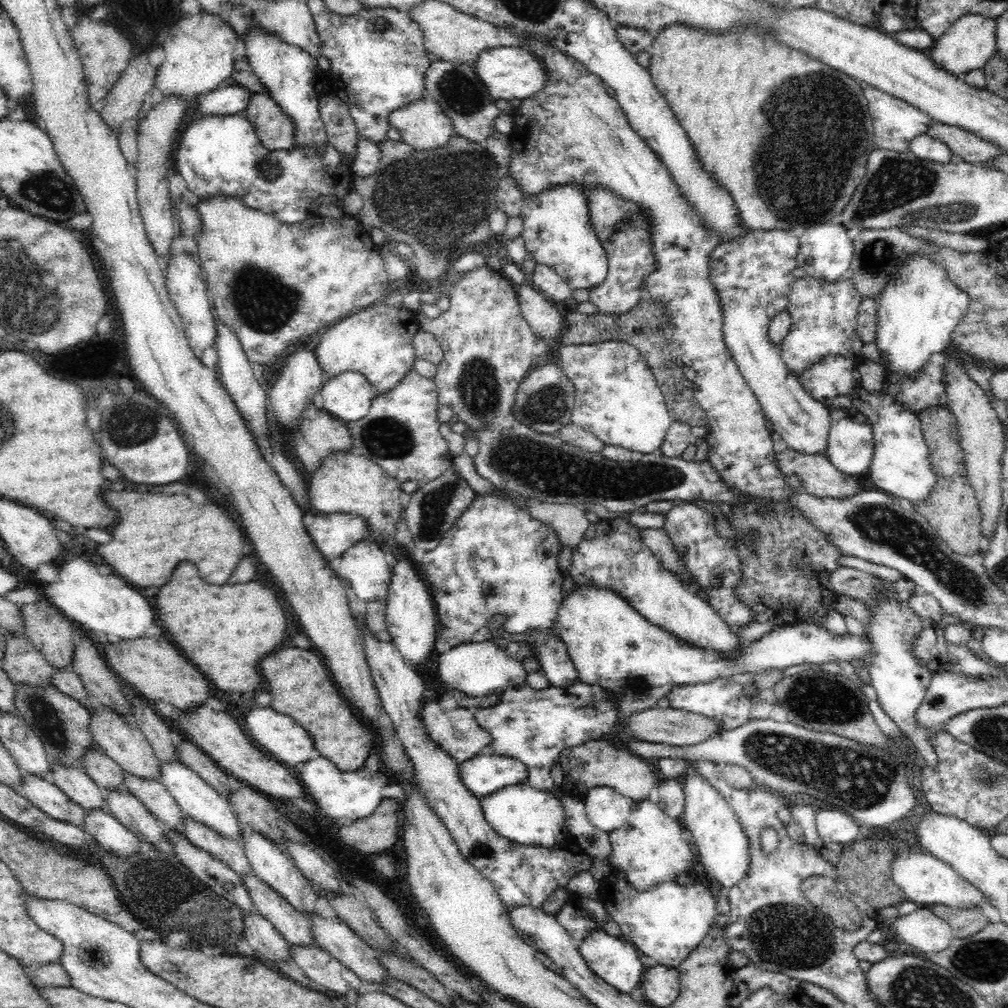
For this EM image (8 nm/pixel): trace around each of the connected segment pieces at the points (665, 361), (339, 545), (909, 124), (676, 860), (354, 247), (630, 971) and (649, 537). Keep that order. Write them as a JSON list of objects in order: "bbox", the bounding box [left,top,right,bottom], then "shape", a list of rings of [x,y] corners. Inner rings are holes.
[{"bbox":[558,283,707,426],"shape":[[[646,283],[641,285],[641,299],[638,304],[634,305],[628,312],[622,314],[605,315],[604,313],[594,313],[587,315],[579,311],[571,311],[566,315],[568,328],[566,332],[561,333],[558,340],[563,345],[579,346],[580,344],[597,344],[610,340],[626,342],[636,348],[643,358],[646,359],[650,366],[657,385],[661,393],[668,402],[669,412],[674,420],[680,421],[693,426],[707,426],[706,411],[699,407],[699,404],[694,398],[693,381],[685,380],[682,372],[682,367],[676,365],[670,353],[665,335],[663,334],[663,312],[660,307],[652,300]]]},{"bbox":[305,512,369,562],"shape":[[[332,512],[332,514],[314,513],[307,516],[308,526],[305,528],[310,535],[313,545],[320,551],[322,558],[326,562],[339,560],[340,556],[346,552],[346,548],[354,546],[369,536],[367,524],[361,516],[357,514],[346,514],[345,512]]]},{"bbox":[859,81,934,152],"shape":[[[863,81],[859,85],[864,90],[864,96],[869,104],[870,116],[873,120],[873,143],[876,149],[884,148],[896,152],[908,151],[911,139],[924,134],[928,126],[934,123],[934,120],[925,112],[920,112],[917,108],[914,108],[914,105],[908,104],[895,96],[890,96]]]},{"bbox":[607,796,694,892],"shape":[[[654,796],[632,804],[626,824],[610,832],[611,851],[607,862],[613,870],[622,871],[628,882],[638,892],[646,892],[662,882],[671,882],[681,872],[686,872],[694,862],[694,852],[682,838],[683,826],[672,819],[656,803]]]},{"bbox":[196,196,390,383],"shape":[[[229,196],[202,198],[196,205],[196,208],[203,225],[203,230],[197,235],[197,252],[201,258],[203,274],[206,275],[209,299],[216,311],[216,318],[236,333],[236,337],[240,340],[242,349],[248,359],[250,359],[250,362],[258,362],[265,368],[266,381],[268,383],[277,376],[285,356],[304,343],[304,340],[300,340],[300,338],[310,338],[320,328],[324,328],[328,324],[334,324],[342,318],[348,318],[348,316],[352,316],[365,307],[380,302],[387,296],[390,282],[388,281],[388,275],[386,275],[386,269],[384,269],[383,260],[379,252],[380,247],[374,245],[370,238],[370,232],[355,216],[345,214],[342,218],[327,218],[316,215],[297,224],[285,224],[274,216],[260,212],[260,210],[248,208],[242,205],[242,200],[230,198]]]},{"bbox":[578,930,648,994],"shape":[[[598,930],[598,932],[590,932],[578,949],[592,973],[615,990],[632,994],[632,990],[643,981],[648,962],[637,948],[624,938],[614,938],[605,930]]]},{"bbox":[640,529,700,593],"shape":[[[641,529],[640,536],[666,570],[673,572],[692,592],[700,593],[700,585],[688,573],[686,565],[680,559],[680,554],[676,551],[676,547],[664,529]]]}]

